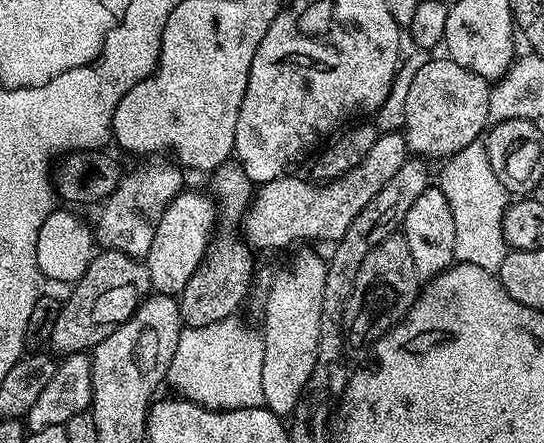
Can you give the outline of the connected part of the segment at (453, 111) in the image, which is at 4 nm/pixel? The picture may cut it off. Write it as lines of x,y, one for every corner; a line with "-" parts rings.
441,56
433,60
432,66
422,67
416,79
411,80
410,86
402,133
413,155
433,154
439,160
444,160
477,141
485,133
490,122
489,79
462,68
447,56

